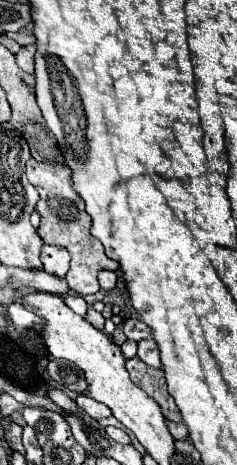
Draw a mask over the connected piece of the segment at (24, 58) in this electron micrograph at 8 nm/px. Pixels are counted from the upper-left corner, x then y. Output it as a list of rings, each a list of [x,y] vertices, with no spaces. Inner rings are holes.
[[[22,46],[20,52],[16,54],[18,66],[28,74],[34,74],[34,54],[36,54],[36,46]]]

